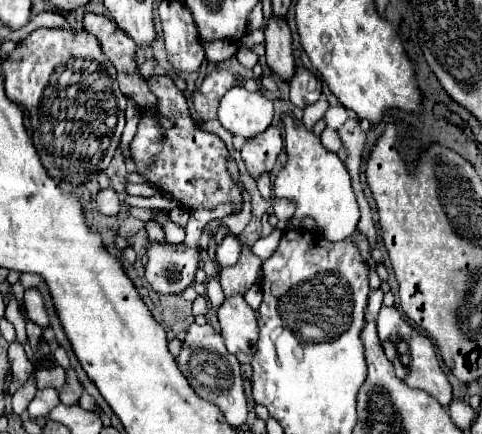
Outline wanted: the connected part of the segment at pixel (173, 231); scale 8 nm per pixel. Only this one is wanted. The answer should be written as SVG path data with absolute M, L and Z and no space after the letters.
M155 210L157 212L157 222L165 228L165 234L167 234L167 242L183 242L185 240L185 228L173 224L169 218L167 218L167 212L165 210Z

